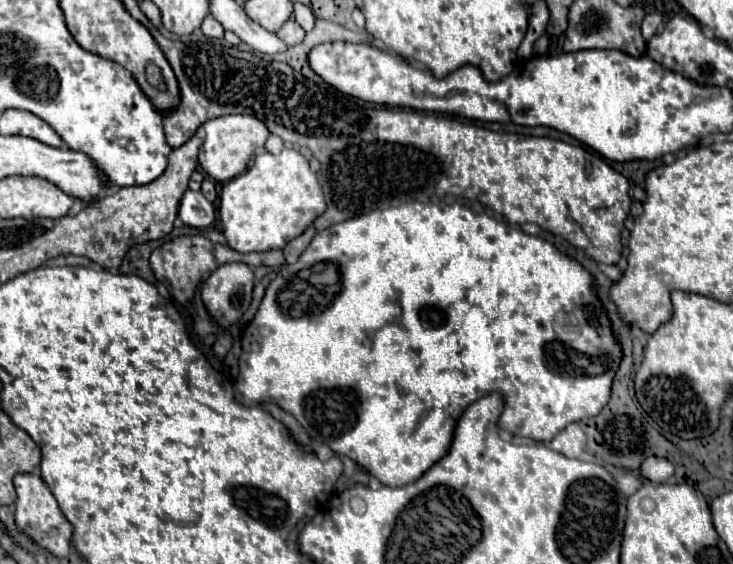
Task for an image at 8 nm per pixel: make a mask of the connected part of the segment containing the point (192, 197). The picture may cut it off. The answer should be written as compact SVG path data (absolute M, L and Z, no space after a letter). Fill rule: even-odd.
M188 190L182 196L178 216L186 226L192 226L192 228L208 228L216 222L214 206L200 192L194 192L194 190Z

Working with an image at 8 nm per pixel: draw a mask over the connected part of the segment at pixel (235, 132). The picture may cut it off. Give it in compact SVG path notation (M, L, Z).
M232 114L212 118L204 124L204 144L198 152L198 162L210 178L216 182L228 182L246 170L252 154L256 152L256 144L264 144L268 134L268 128L254 116Z

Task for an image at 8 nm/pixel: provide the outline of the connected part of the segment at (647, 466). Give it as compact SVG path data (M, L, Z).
M648 458L642 464L640 472L652 484L662 484L662 482L666 482L674 474L674 466L668 460L664 460L664 458Z

